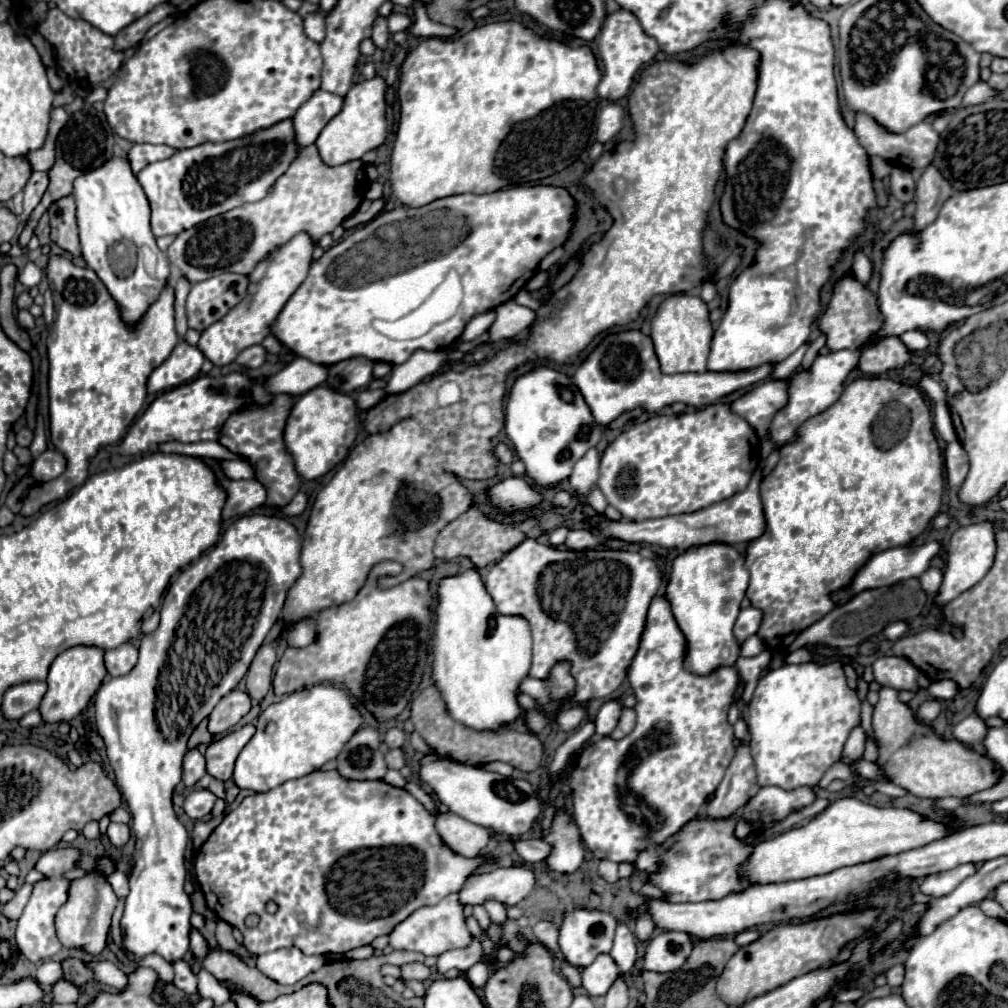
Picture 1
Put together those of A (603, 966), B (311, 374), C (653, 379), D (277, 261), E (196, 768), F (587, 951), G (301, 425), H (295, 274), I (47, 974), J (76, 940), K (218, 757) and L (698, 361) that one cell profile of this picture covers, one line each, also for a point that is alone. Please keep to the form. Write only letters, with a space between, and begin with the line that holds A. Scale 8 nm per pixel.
A
B
C
D H
E
F
G
I
J
K
L

